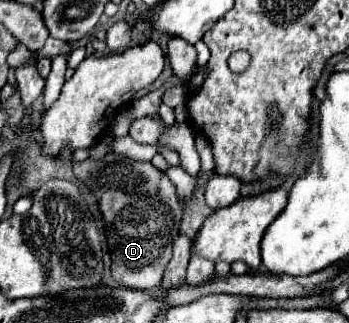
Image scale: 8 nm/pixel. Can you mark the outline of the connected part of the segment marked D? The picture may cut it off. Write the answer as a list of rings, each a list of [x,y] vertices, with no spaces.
[[[175,122],[172,127],[165,125],[155,145],[140,144],[128,136],[116,137],[109,149],[113,153],[107,153],[103,159],[97,161],[87,159],[89,149],[77,149],[73,153],[73,161],[83,161],[83,165],[75,167],[75,175],[93,191],[105,217],[107,241],[113,255],[113,277],[129,289],[153,289],[161,285],[163,271],[171,259],[173,241],[179,235],[183,207],[177,197],[175,185],[167,179],[163,171],[149,163],[159,147],[169,147],[177,151],[181,157],[181,167],[189,175],[195,177],[199,173],[201,161],[193,145],[192,130],[186,122]]]

